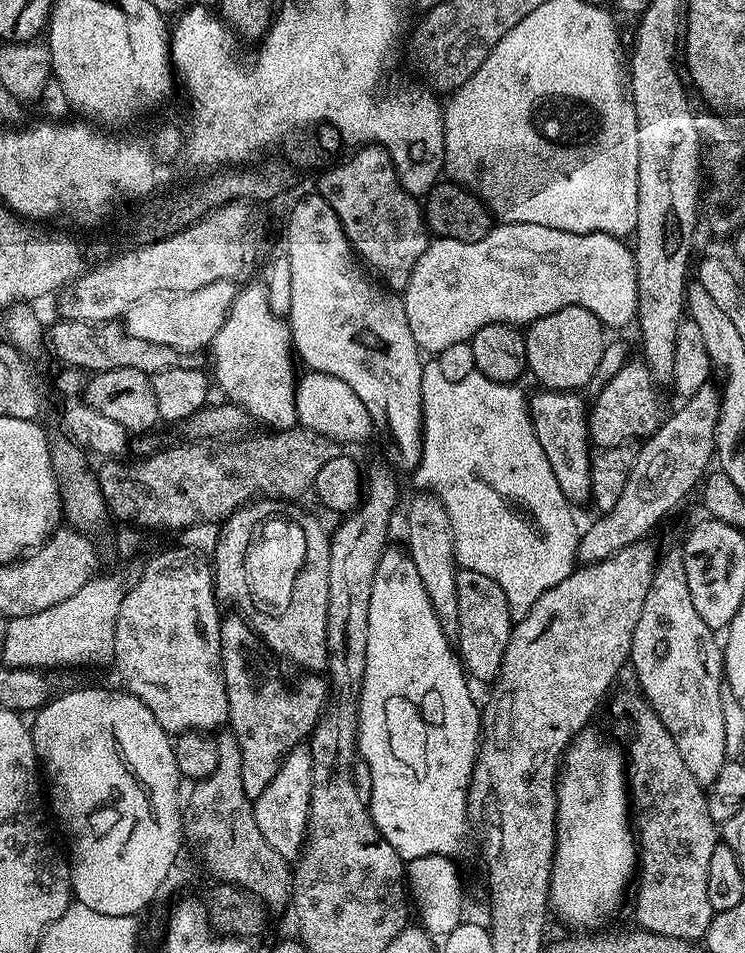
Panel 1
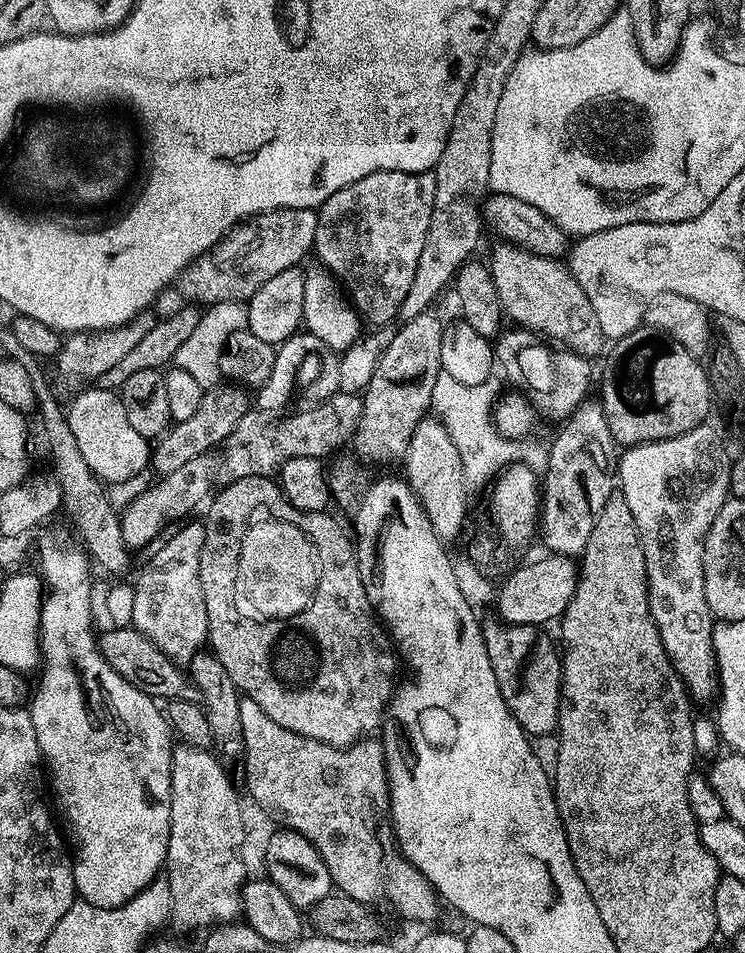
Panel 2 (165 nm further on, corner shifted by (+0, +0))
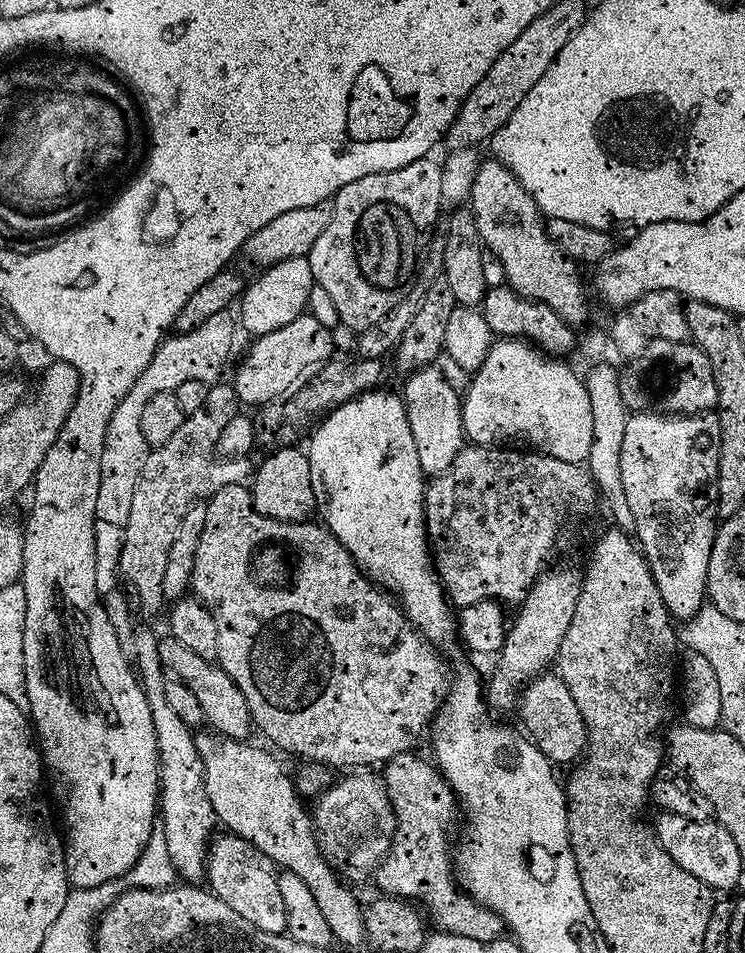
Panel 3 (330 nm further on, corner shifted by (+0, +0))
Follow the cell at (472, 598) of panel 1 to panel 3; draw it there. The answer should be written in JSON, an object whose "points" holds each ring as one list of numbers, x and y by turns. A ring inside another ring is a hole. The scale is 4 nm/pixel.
{"points":[[541,674,525,687,518,705,523,731,529,740,546,754,553,765,572,766,585,755,588,746,588,727,578,710,578,702,564,685,564,679,558,674]]}

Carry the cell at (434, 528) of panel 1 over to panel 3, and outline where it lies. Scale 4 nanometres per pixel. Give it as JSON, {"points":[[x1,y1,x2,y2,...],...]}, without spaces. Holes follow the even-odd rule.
{"points":[[440,366,419,368,405,380,408,381,404,384,402,399,410,422,410,434,414,434,414,446,418,446,418,462,425,477,440,476,466,446,461,393,457,385,444,377,443,367]]}

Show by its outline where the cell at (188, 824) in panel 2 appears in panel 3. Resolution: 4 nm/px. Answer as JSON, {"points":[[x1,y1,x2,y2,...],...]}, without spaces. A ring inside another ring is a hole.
{"points":[[142,636,136,644,136,660,134,656,134,668,138,673,138,679,144,686,146,702,150,706,150,714,154,718,154,734,156,735,156,751,160,753,160,791,158,793,158,810,162,815,162,831,166,838,166,844,170,850,170,858,174,862,179,879,184,882,200,882,205,879,206,865,208,862,208,846,218,828,216,811,210,804,210,798,206,792,204,781,204,759,200,756,200,746,193,729,178,718,178,713,166,702,166,669,160,661,160,649,157,637]]}

